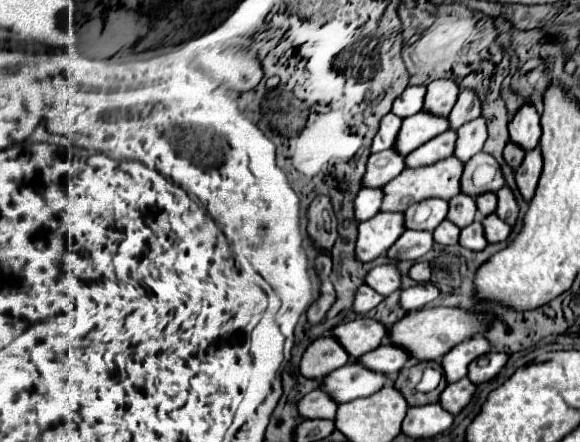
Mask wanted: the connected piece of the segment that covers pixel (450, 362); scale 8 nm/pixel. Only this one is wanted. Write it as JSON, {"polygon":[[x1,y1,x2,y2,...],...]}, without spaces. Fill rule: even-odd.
{"polygon":[[471,338,471,340,463,340,461,344,453,346,449,350,447,356,441,358,441,368,443,368,443,376,447,382,457,382,461,378,467,376,467,366,477,360,479,356,489,352,489,342,485,338]]}

